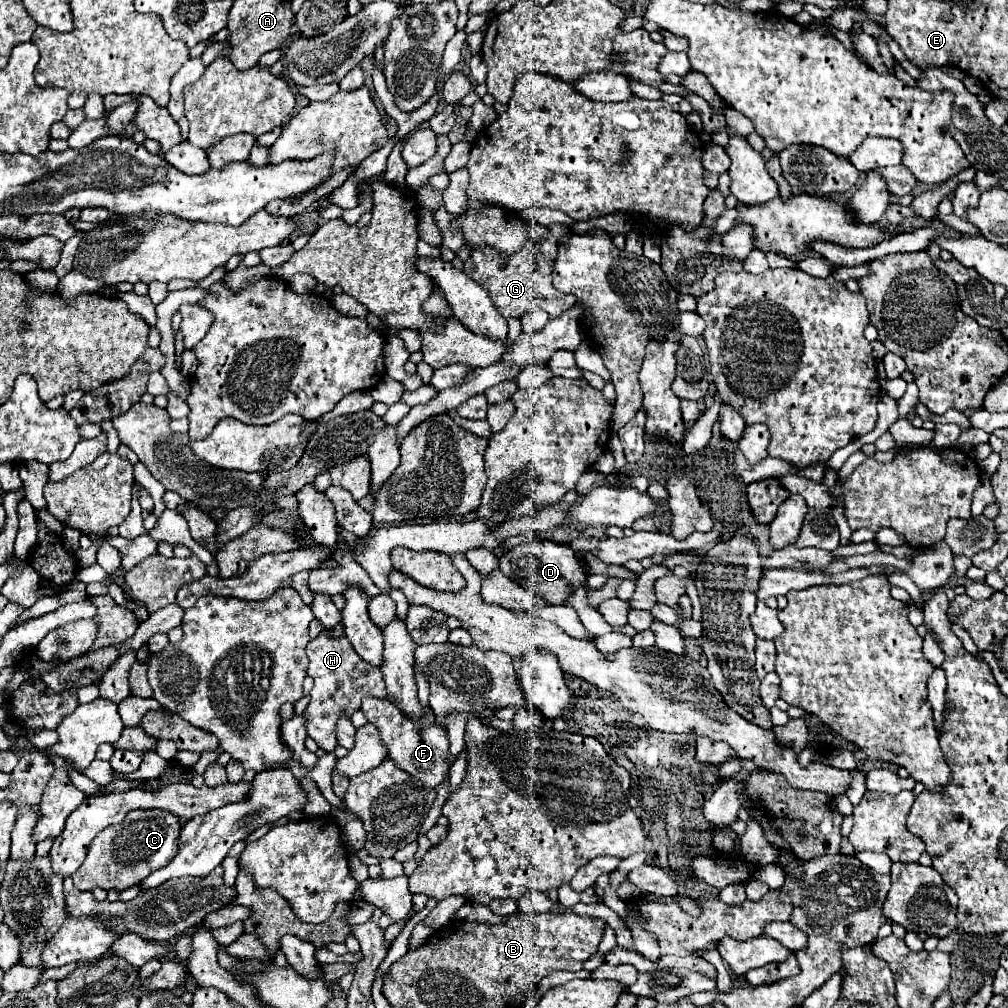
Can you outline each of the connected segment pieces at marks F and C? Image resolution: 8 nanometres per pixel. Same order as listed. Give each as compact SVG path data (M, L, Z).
M367 696L367 700L363 700L361 710L365 712L367 720L377 726L377 730L387 746L389 758L395 762L395 766L399 770L411 774L417 780L423 780L423 784L427 784L431 788L437 788L443 782L443 778L449 770L447 768L449 740L447 740L447 736L443 736L443 732L445 732L443 728L433 724L433 726L425 726L423 730L419 730L419 724L413 720L407 720L403 714L399 714L399 708L395 708L395 704L387 698L375 700L375 698Z
M151 808L129 812L121 824L107 826L93 838L85 862L81 864L77 874L71 876L75 888L85 892L93 888L121 892L125 888L139 884L151 872L163 868L173 860L173 856L177 856L179 832L181 832L179 818L167 810Z

